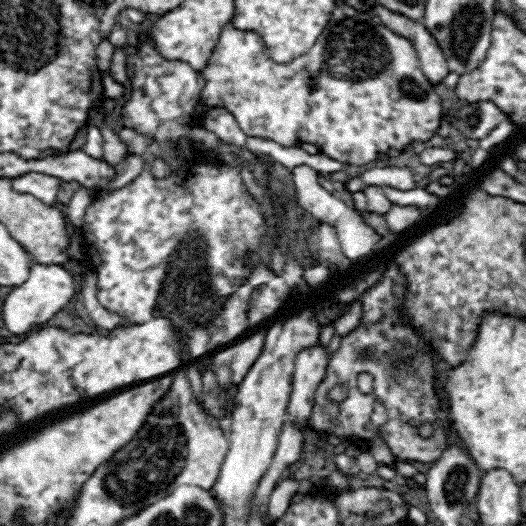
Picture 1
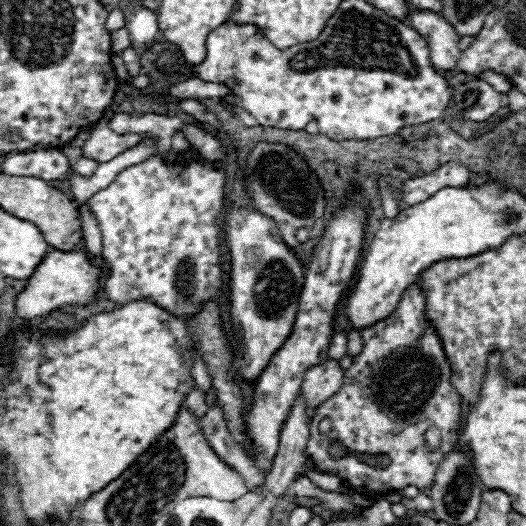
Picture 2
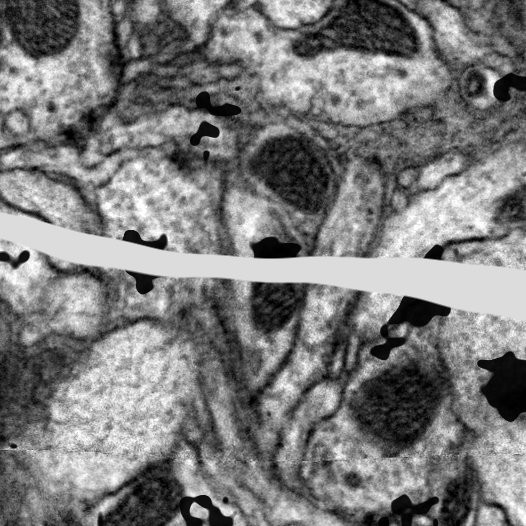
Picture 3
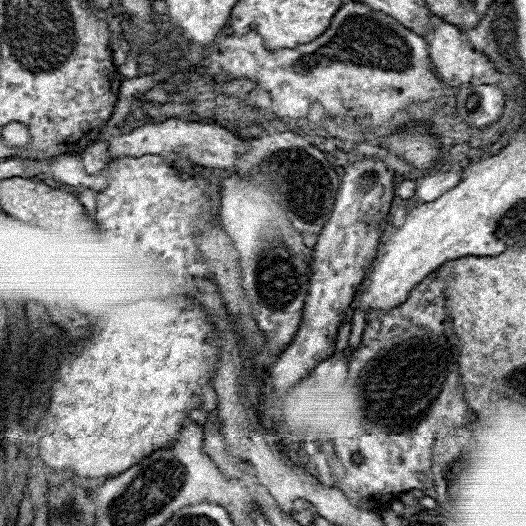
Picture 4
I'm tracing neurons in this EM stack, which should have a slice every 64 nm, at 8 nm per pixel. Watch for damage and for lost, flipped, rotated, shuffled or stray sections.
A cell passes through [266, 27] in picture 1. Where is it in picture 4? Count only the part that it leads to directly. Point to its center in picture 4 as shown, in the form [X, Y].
[288, 7]

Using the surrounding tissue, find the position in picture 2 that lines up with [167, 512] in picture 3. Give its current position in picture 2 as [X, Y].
[171, 492]

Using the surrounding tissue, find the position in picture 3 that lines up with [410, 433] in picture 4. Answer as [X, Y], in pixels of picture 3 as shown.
[406, 453]

